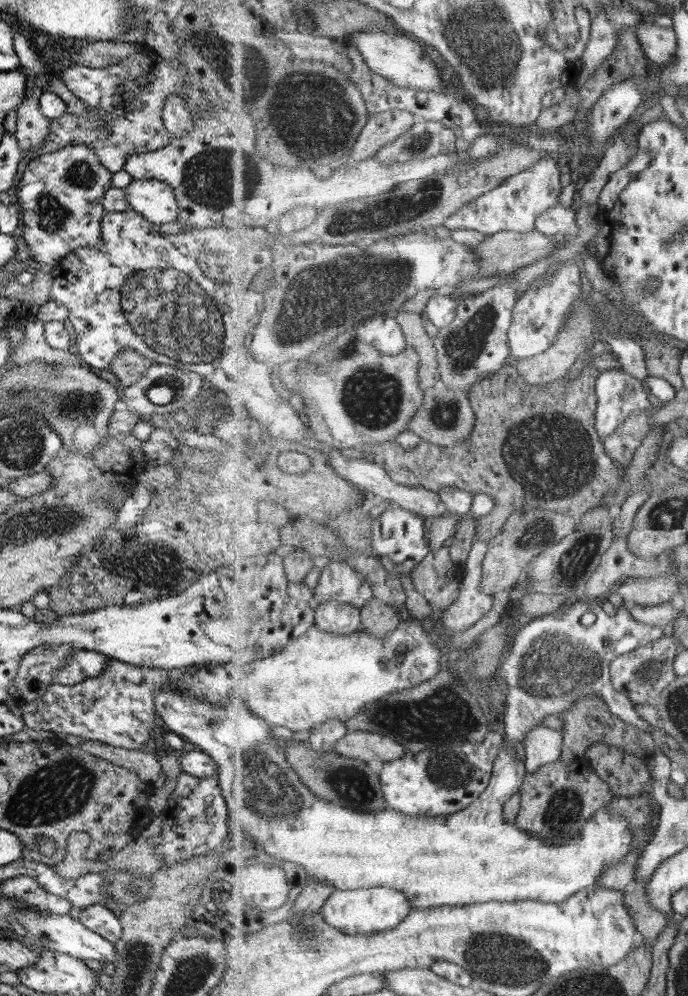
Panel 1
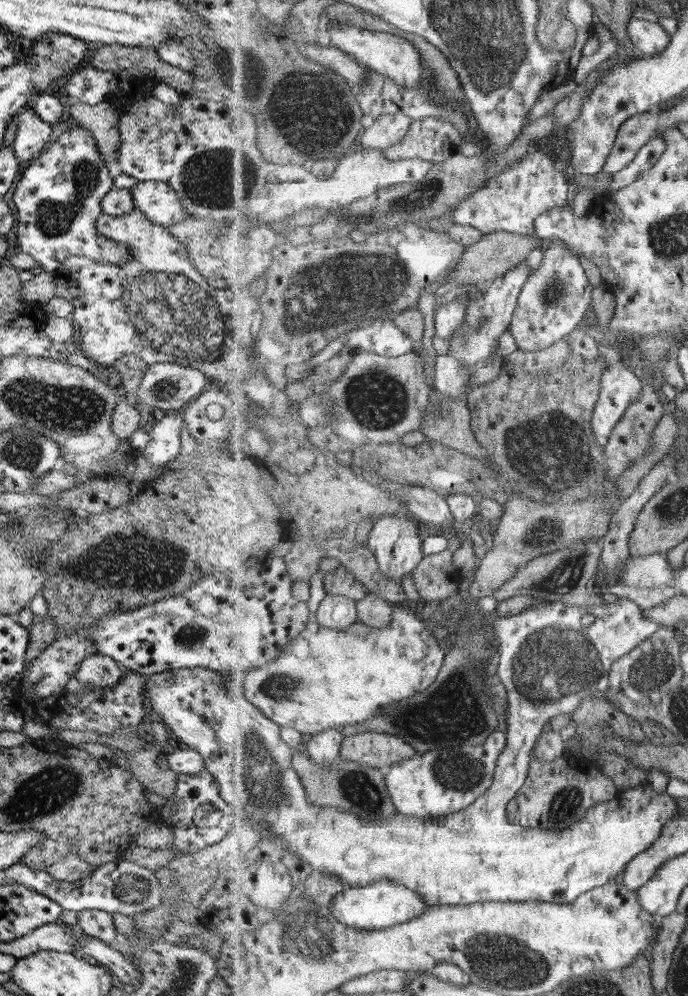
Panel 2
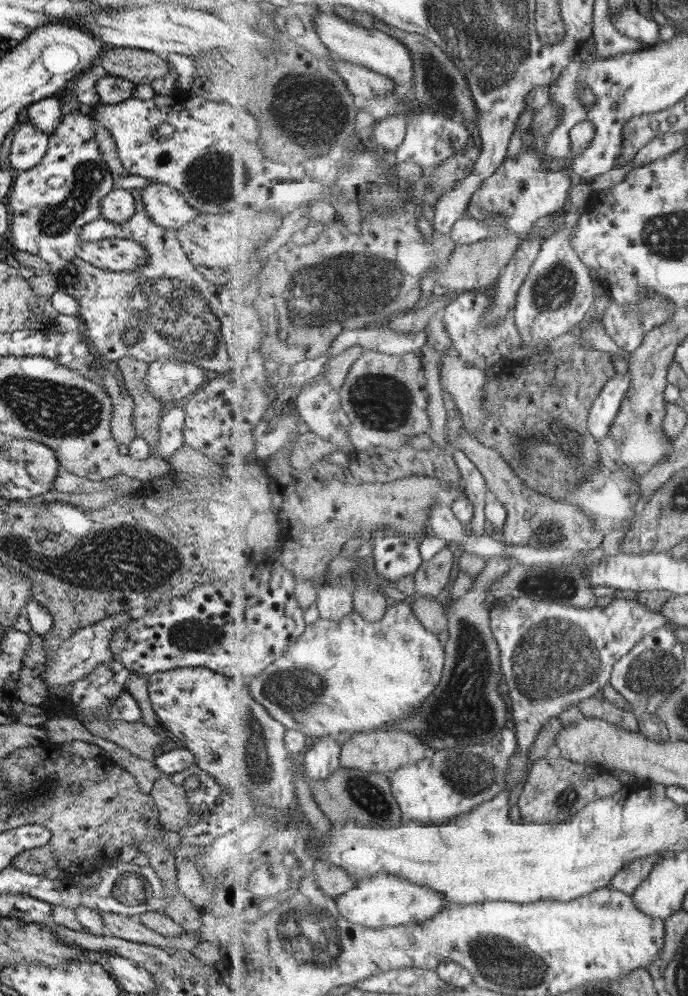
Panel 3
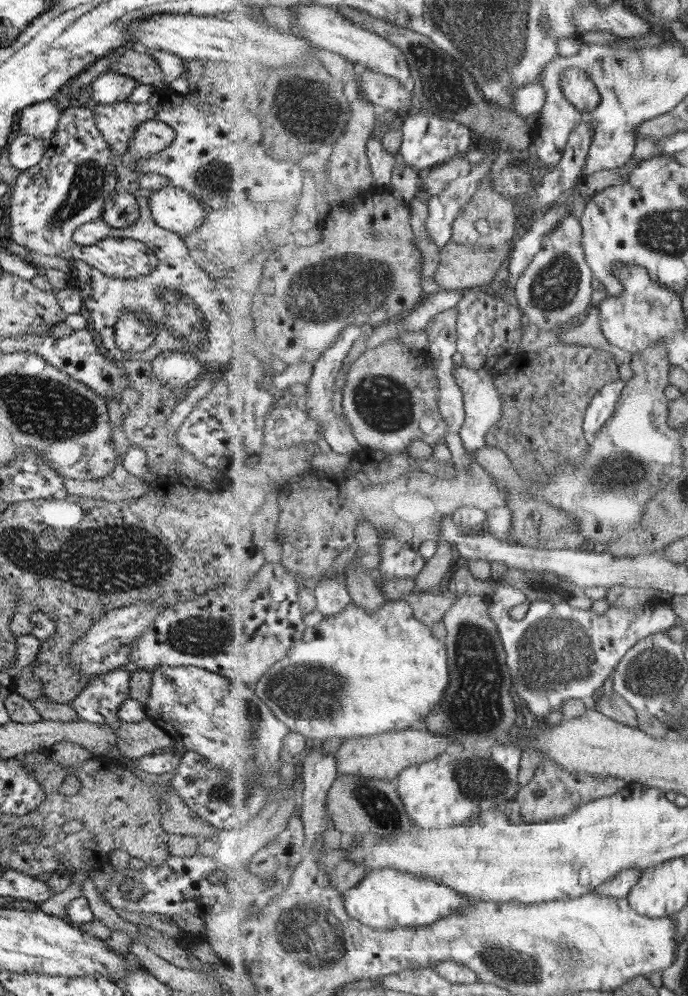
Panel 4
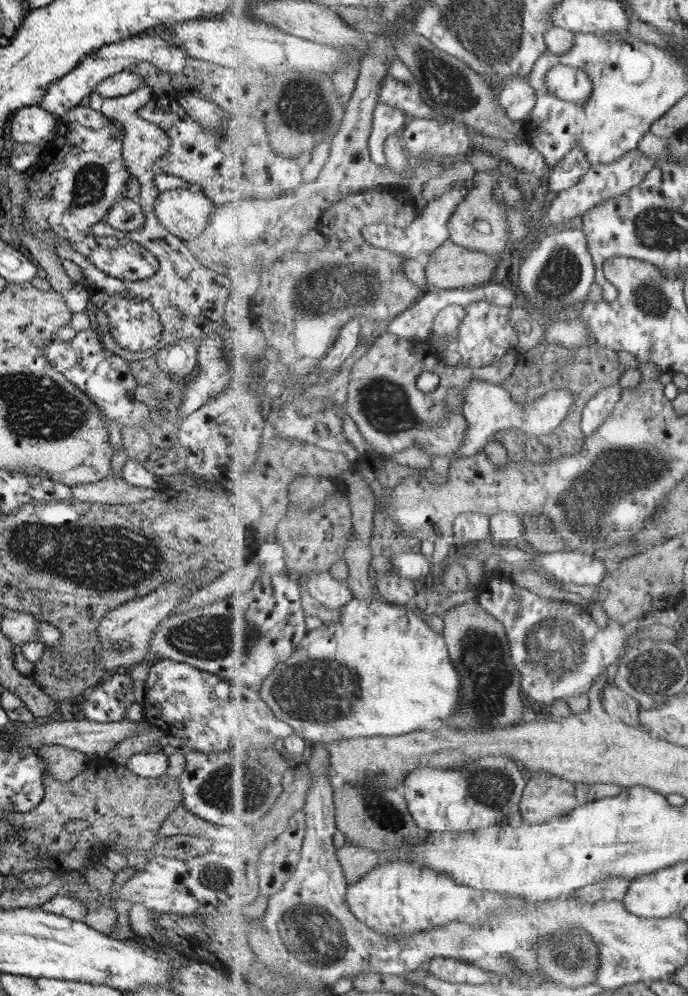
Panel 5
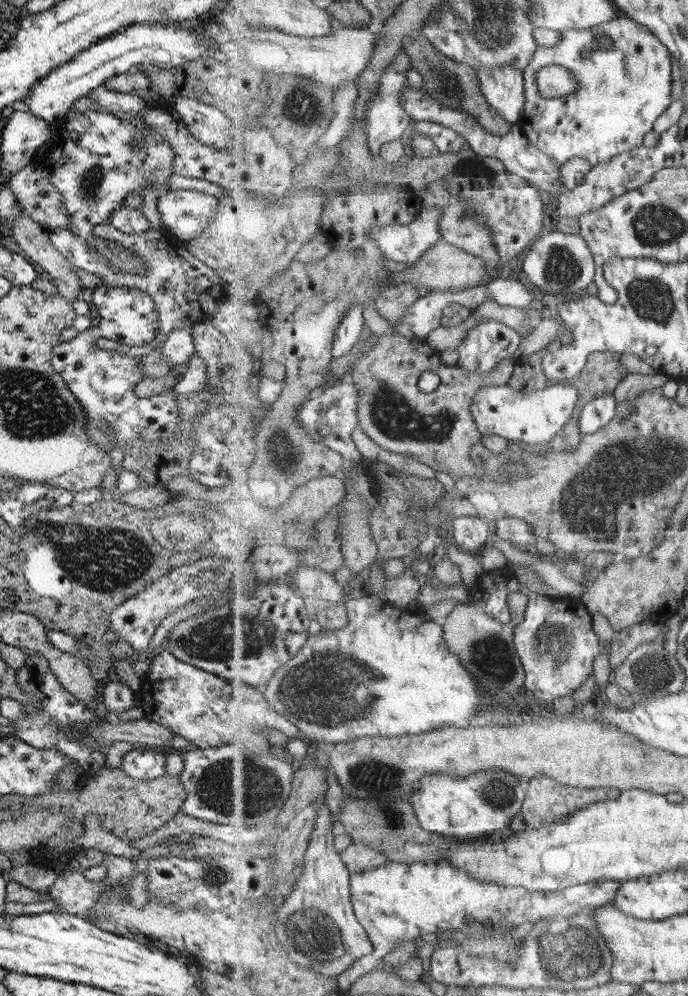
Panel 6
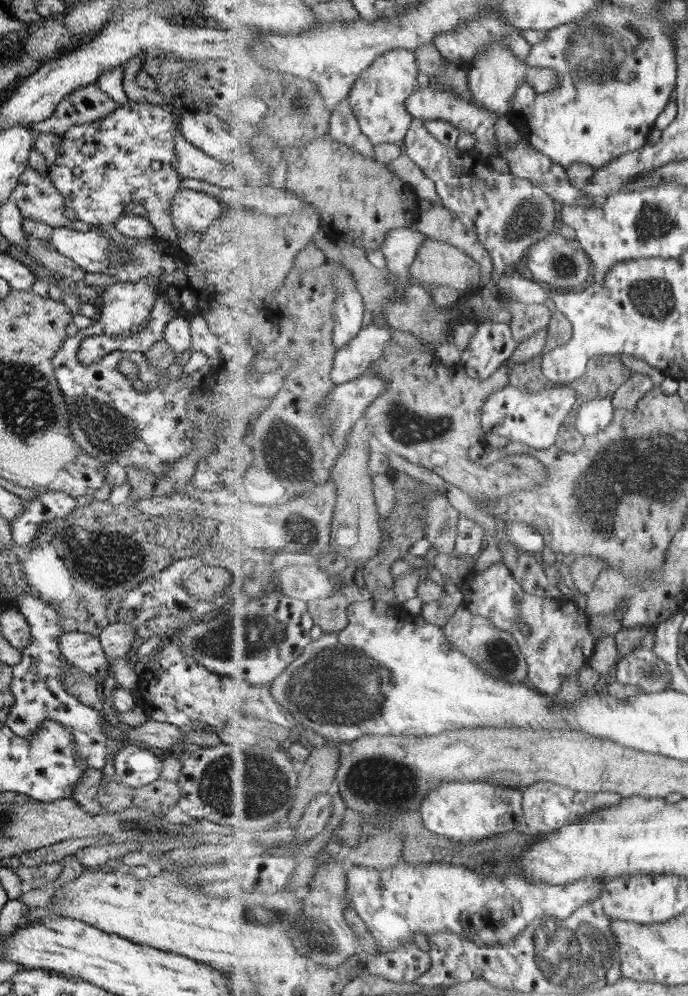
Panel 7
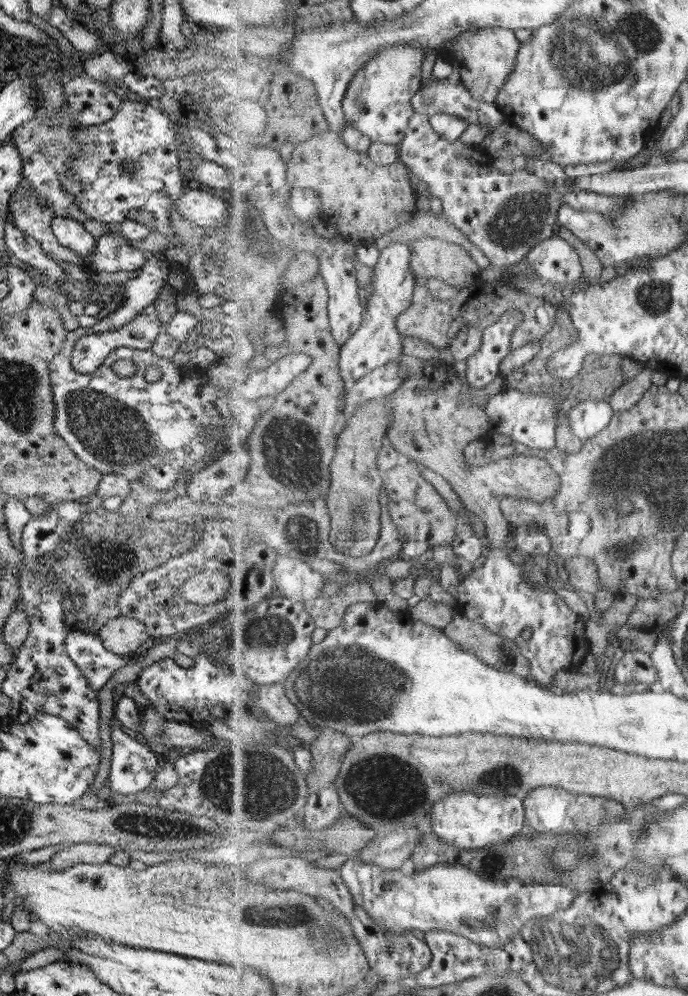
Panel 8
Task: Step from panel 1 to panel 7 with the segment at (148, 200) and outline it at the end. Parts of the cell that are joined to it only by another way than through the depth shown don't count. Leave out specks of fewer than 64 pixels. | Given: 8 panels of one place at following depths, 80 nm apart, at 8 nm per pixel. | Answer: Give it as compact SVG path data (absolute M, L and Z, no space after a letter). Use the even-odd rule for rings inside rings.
M180 188L171 199L169 216L176 236L183 236L186 230L204 233L220 215L221 195Z

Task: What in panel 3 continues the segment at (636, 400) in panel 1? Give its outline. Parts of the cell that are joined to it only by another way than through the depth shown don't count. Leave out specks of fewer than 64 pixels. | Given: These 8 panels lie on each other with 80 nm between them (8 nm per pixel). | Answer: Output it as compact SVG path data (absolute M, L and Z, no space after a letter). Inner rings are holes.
M630 372L615 375L603 387L600 395L594 400L589 414L589 430L598 442L604 441L610 433L613 422L617 420L623 399L632 385Z

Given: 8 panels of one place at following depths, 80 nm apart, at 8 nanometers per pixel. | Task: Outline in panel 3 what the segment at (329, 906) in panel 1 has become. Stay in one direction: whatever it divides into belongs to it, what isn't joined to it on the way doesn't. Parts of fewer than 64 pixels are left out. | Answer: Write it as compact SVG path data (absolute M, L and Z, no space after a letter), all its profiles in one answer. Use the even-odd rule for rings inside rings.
M381 873L357 882L355 889L340 895L337 908L341 916L353 924L376 931L383 927L400 927L405 924L423 923L439 915L448 903L445 896L433 888L413 884L405 877Z

